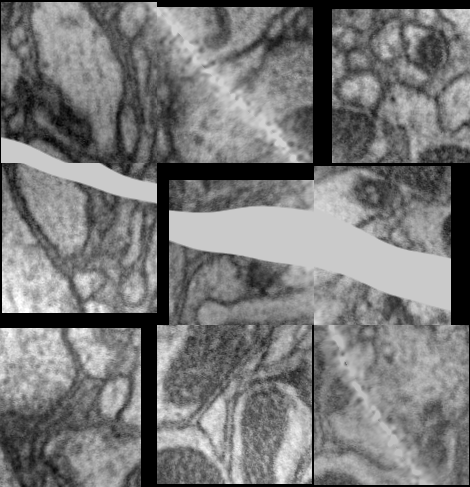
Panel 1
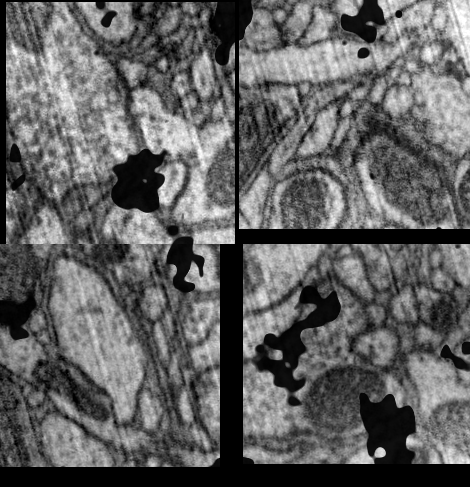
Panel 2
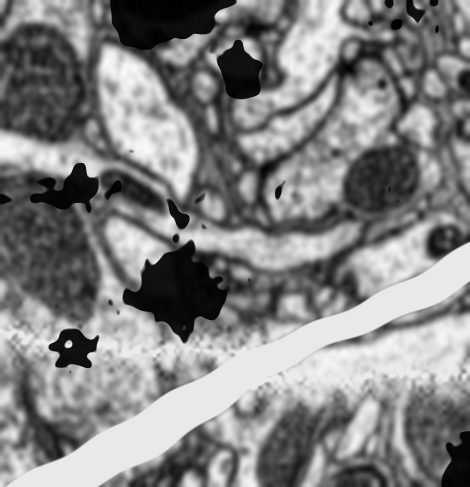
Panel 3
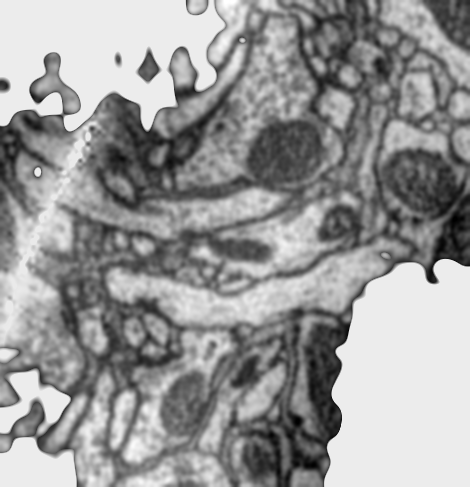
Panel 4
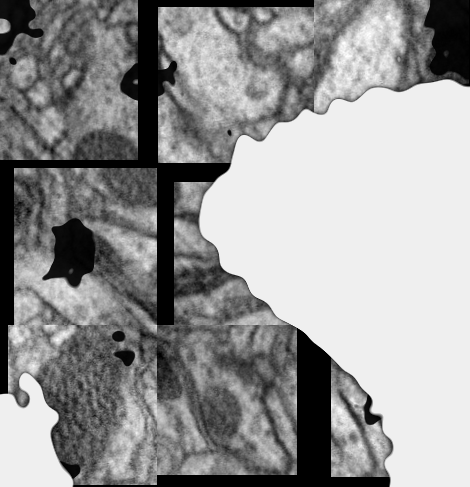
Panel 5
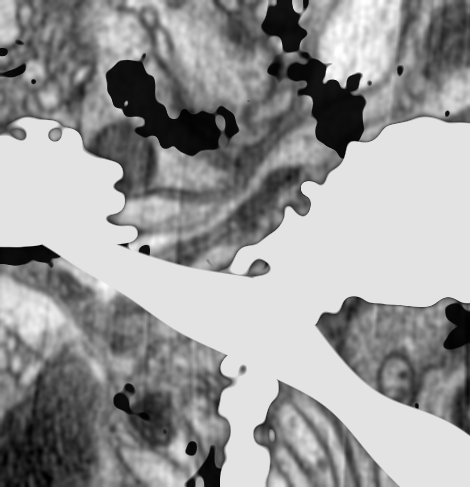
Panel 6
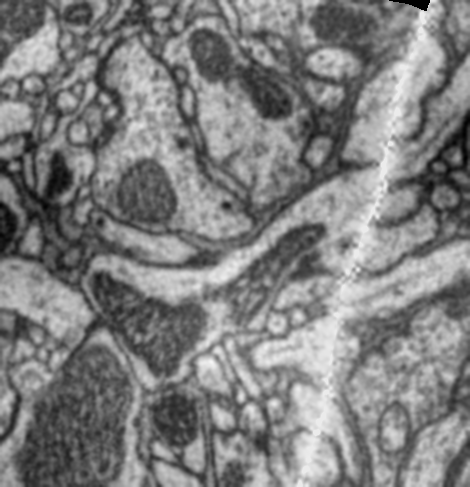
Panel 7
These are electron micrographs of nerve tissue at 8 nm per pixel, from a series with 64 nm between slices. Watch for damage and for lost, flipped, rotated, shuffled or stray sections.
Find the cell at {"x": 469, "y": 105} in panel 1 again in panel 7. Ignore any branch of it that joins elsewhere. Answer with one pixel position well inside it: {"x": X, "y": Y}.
{"x": 11, "y": 117}

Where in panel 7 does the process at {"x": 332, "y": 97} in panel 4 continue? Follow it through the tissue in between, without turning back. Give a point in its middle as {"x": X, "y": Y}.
{"x": 61, "y": 168}

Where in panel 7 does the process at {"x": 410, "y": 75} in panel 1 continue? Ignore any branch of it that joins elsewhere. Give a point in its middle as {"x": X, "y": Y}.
{"x": 13, "y": 148}

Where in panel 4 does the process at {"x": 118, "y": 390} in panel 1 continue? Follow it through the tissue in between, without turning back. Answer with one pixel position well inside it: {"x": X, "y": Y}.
{"x": 123, "y": 405}

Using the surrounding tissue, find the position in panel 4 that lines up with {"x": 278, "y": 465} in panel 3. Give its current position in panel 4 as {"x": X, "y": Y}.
{"x": 184, "y": 409}

